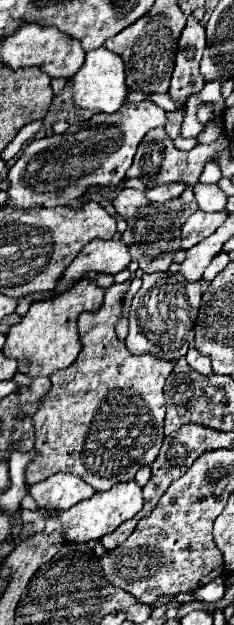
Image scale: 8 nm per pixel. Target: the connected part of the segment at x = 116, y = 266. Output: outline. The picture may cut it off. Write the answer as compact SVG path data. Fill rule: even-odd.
M94 239L74 257L74 261L68 265L68 269L60 277L54 291L30 293L30 295L22 295L22 297L30 297L32 301L38 303L38 301L44 301L44 299L50 299L50 297L56 297L56 295L64 293L66 289L70 289L76 281L80 281L90 271L116 275L122 269L126 269L128 263L130 263L130 255L128 255L128 249L122 241Z

